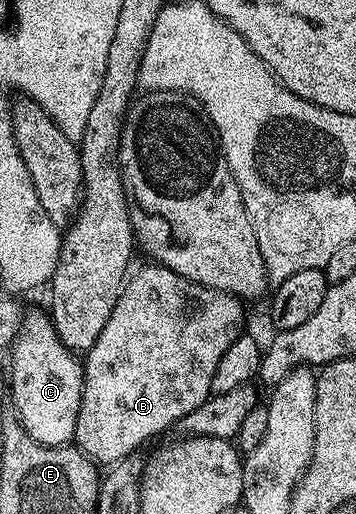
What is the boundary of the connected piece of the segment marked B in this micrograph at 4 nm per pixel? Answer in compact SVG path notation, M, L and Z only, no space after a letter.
M158 263L150 264L145 266L136 277L134 274L124 284L123 294L119 296L117 307L113 307L113 315L109 315L109 323L105 323L101 335L97 335L97 343L93 343L93 347L87 350L83 361L83 394L81 395L81 411L77 411L74 444L99 467L116 465L118 461L125 459L130 453L142 450L142 445L150 437L165 432L170 425L171 428L178 426L180 419L189 415L189 411L193 411L202 401L206 401L208 397L212 396L213 371L217 371L217 363L221 363L221 355L225 355L225 351L229 351L229 343L233 343L244 332L243 308L245 305L240 298L233 296L232 293L206 289L203 285L198 285L181 275L177 275L171 269L164 269Z

